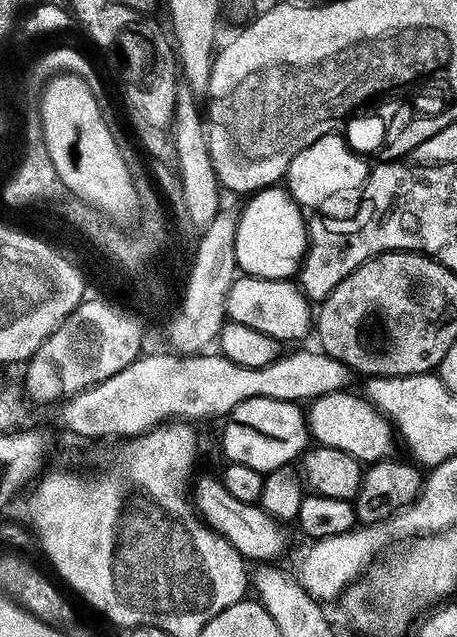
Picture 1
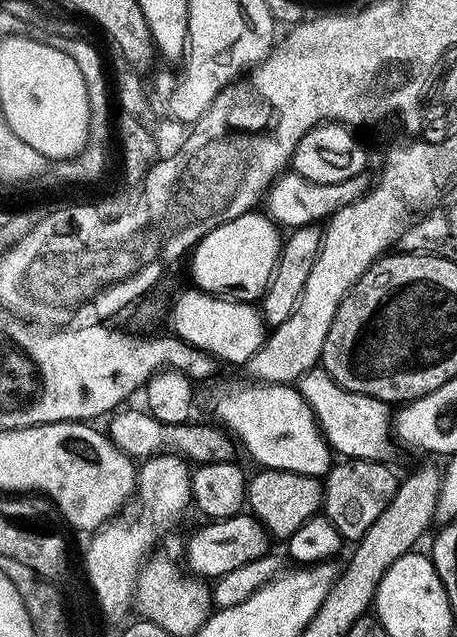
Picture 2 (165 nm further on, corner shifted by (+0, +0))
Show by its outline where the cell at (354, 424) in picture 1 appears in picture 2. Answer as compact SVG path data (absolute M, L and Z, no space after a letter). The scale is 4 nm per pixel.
M248 382L245 388L236 388L228 392L216 404L216 416L221 425L257 460L261 469L276 469L278 471L297 472L298 474L327 477L334 464L334 453L328 446L324 435L320 433L320 426L316 422L316 415L302 398L302 394L295 387L287 384L266 384L263 382Z

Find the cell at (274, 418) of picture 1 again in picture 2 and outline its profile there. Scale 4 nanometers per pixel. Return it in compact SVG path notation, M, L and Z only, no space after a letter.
M145 409L117 411L106 427L106 434L116 446L135 460L145 460L161 452L174 453L194 464L212 464L214 461L232 460L235 441L221 427L204 426L187 422L184 424L163 424Z

